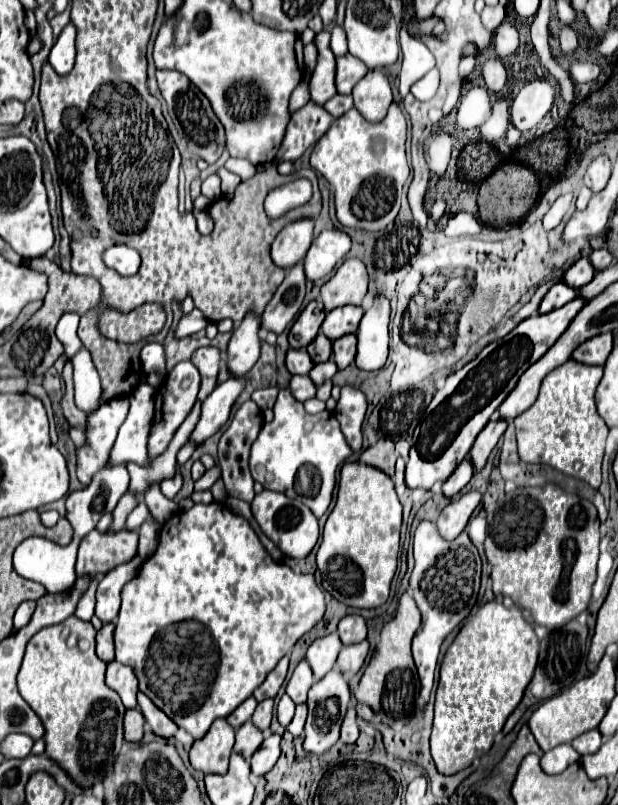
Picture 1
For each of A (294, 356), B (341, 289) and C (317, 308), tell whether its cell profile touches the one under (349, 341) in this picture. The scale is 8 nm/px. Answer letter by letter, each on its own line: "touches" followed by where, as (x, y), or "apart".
A: apart
B: apart
C: apart

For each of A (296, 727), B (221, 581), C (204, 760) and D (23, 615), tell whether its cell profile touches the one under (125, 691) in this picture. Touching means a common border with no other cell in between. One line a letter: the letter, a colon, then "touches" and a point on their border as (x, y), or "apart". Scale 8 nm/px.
A: apart
B: touches (132, 671)
C: apart
D: apart

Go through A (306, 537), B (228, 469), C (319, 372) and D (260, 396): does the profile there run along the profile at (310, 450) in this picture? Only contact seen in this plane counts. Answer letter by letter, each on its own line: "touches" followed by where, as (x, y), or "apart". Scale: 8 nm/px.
A: touches (294, 499)
B: touches (250, 454)
C: apart
D: touches (276, 398)

